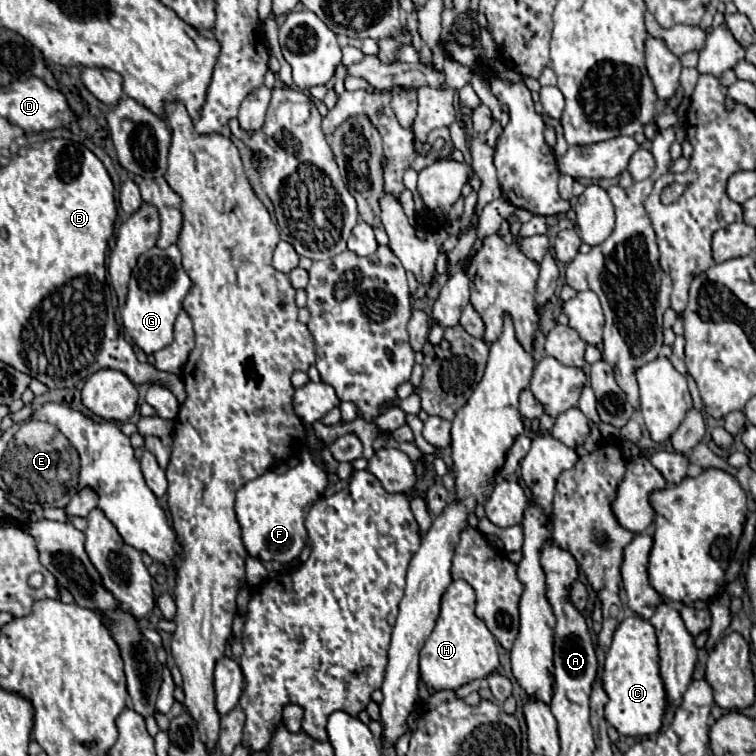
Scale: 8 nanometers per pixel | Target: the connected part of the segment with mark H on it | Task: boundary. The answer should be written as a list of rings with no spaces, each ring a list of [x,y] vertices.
[[[464,579],[454,581],[444,593],[440,619],[420,651],[420,677],[434,691],[454,691],[474,679],[488,677],[498,667],[498,643],[486,623],[476,617],[474,607],[476,593]]]

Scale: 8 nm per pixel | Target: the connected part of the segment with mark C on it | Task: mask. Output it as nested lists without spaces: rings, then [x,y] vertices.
[[[626,617],[618,625],[612,645],[606,653],[602,681],[610,699],[604,707],[606,721],[614,725],[620,735],[644,737],[654,735],[662,729],[668,701],[664,681],[660,677],[656,629],[648,621],[638,617]]]

